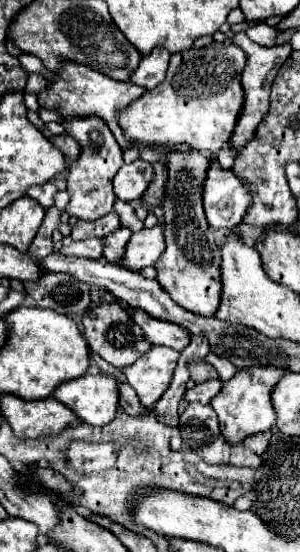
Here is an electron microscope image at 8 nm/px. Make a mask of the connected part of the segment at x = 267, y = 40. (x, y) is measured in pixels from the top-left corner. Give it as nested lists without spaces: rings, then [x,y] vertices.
[[[256,24],[256,26],[250,26],[246,30],[248,38],[260,46],[274,46],[276,44],[276,30],[266,26],[266,24]]]

